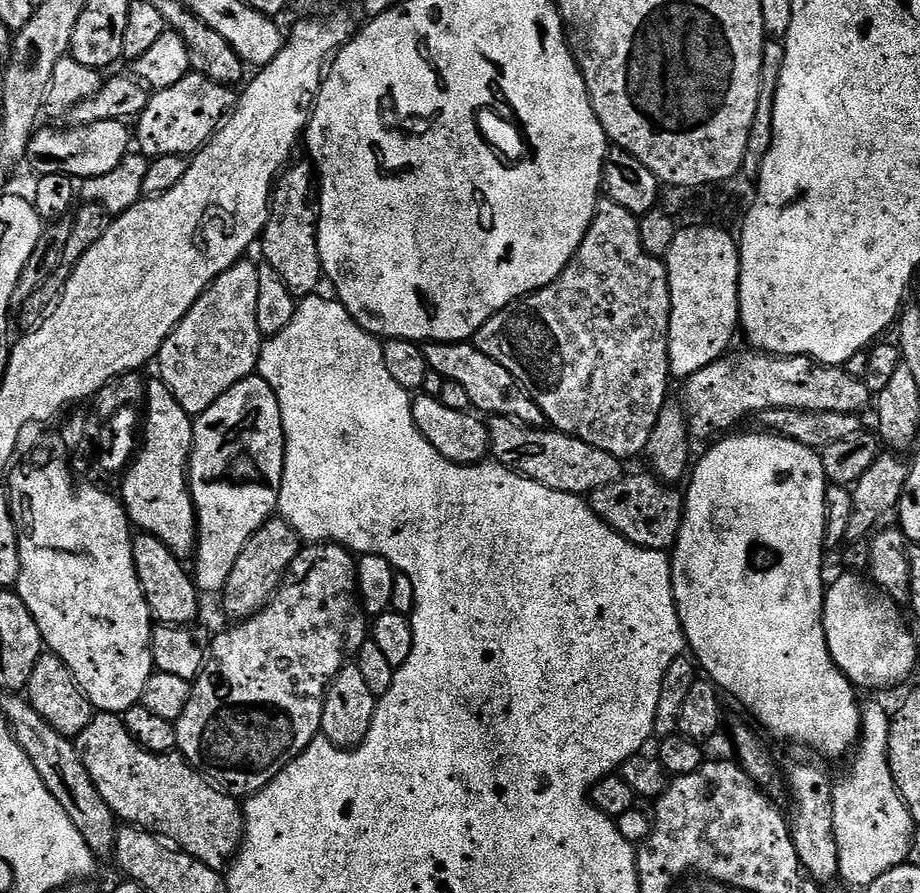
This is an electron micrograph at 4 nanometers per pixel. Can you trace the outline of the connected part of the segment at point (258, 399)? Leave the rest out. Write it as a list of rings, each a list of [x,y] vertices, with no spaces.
[[[258,374],[247,376],[242,382],[238,382],[234,386],[230,386],[230,390],[226,390],[226,394],[222,394],[222,398],[218,398],[218,402],[214,402],[214,406],[210,406],[210,410],[206,410],[201,416],[195,417],[192,421],[192,453],[188,459],[188,488],[192,492],[192,501],[196,507],[196,550],[194,553],[194,561],[196,560],[196,572],[194,568],[194,579],[197,588],[201,593],[216,592],[223,593],[226,586],[226,578],[230,578],[230,570],[234,570],[234,566],[238,562],[238,554],[242,554],[242,546],[246,546],[246,542],[250,542],[253,536],[267,520],[273,519],[277,515],[280,507],[280,487],[282,486],[282,474],[284,473],[284,427],[282,426],[282,410],[278,406],[278,398],[274,394],[274,390],[270,386],[270,382],[266,382]]]

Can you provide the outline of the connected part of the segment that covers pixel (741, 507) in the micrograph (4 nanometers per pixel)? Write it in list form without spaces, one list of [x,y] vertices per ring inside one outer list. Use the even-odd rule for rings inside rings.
[[[752,432],[746,433],[745,436],[736,435],[728,434],[717,439],[711,445],[713,448],[701,460],[699,457],[695,461],[690,472],[690,479],[687,481],[687,484],[689,483],[688,492],[686,491],[684,496],[684,521],[680,527],[676,545],[670,550],[674,602],[684,627],[687,647],[690,649],[695,663],[702,669],[703,675],[711,680],[717,689],[723,690],[725,693],[728,691],[738,703],[745,704],[752,711],[753,718],[751,717],[751,719],[769,737],[777,736],[780,740],[789,740],[790,743],[796,744],[792,746],[807,746],[811,751],[824,758],[844,755],[847,757],[855,749],[860,739],[862,704],[861,701],[856,701],[856,695],[858,695],[856,685],[851,684],[843,670],[833,662],[826,642],[826,630],[824,629],[824,593],[826,591],[824,531],[826,530],[826,494],[829,483],[820,461],[820,452],[815,448],[802,446],[785,436],[775,434],[755,436]]]

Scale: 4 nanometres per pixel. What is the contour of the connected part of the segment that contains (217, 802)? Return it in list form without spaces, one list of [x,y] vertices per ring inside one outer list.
[[[96,712],[90,726],[75,737],[74,743],[86,766],[86,774],[90,774],[98,794],[102,794],[117,821],[153,833],[211,868],[224,870],[231,865],[244,841],[244,810],[237,797],[220,791],[203,772],[179,754],[154,754],[142,750],[126,730],[123,719],[114,712]]]

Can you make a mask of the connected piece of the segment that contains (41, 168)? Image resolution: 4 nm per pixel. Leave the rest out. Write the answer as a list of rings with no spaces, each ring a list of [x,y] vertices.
[[[111,120],[68,128],[41,127],[32,136],[27,146],[26,162],[37,171],[37,175],[62,173],[73,180],[100,177],[114,170],[131,151],[132,132],[123,121]]]

